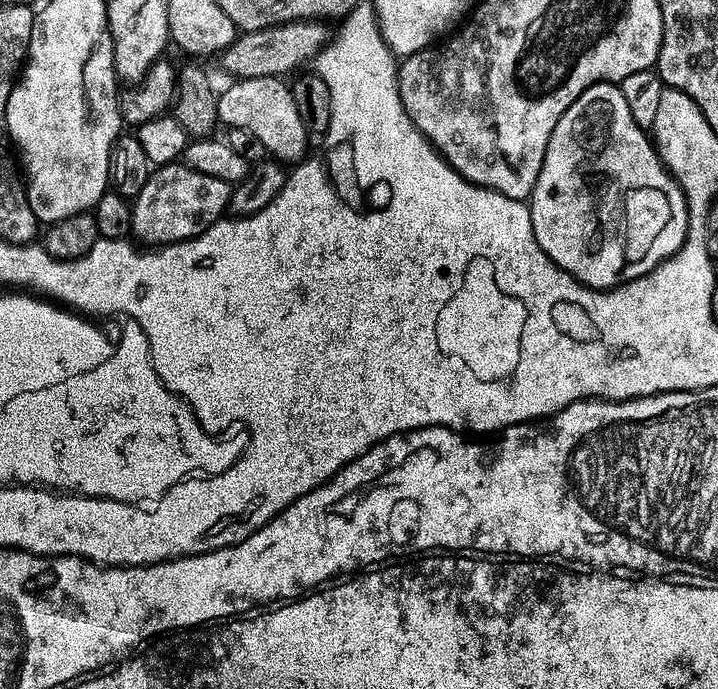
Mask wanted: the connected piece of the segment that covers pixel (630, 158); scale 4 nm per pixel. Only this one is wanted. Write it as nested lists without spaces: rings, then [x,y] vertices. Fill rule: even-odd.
[[[596,84],[590,90],[586,90],[586,94],[582,94],[582,98],[578,98],[578,102],[574,102],[574,106],[566,110],[562,122],[558,122],[558,130],[554,130],[554,138],[550,138],[550,146],[546,150],[544,169],[530,197],[530,211],[534,222],[534,238],[538,246],[542,246],[544,253],[563,272],[569,272],[579,284],[592,288],[596,292],[607,292],[610,288],[619,288],[624,281],[641,280],[643,276],[650,275],[655,268],[662,266],[669,258],[677,256],[688,240],[690,223],[688,198],[669,172],[668,167],[664,165],[664,161],[661,160],[653,137],[645,129],[640,128],[638,122],[634,122],[634,114],[630,114],[630,105],[627,104],[620,87],[614,84]]]

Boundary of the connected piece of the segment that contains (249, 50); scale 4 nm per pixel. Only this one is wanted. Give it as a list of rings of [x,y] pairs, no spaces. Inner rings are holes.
[[[300,21],[283,24],[266,31],[241,35],[222,55],[220,60],[226,71],[238,80],[253,80],[262,77],[282,78],[286,73],[308,62],[311,63],[327,47],[329,28],[319,21]]]

